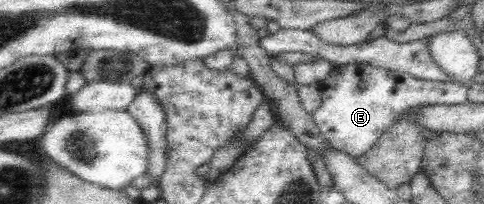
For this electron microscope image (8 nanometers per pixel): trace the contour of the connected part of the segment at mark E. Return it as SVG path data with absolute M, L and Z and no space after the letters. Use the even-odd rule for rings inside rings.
M365 63L335 65L321 85L321 104L312 112L314 123L327 143L355 158L367 155L395 117L417 105L455 105L468 101L468 89L455 82L421 80L405 71Z

